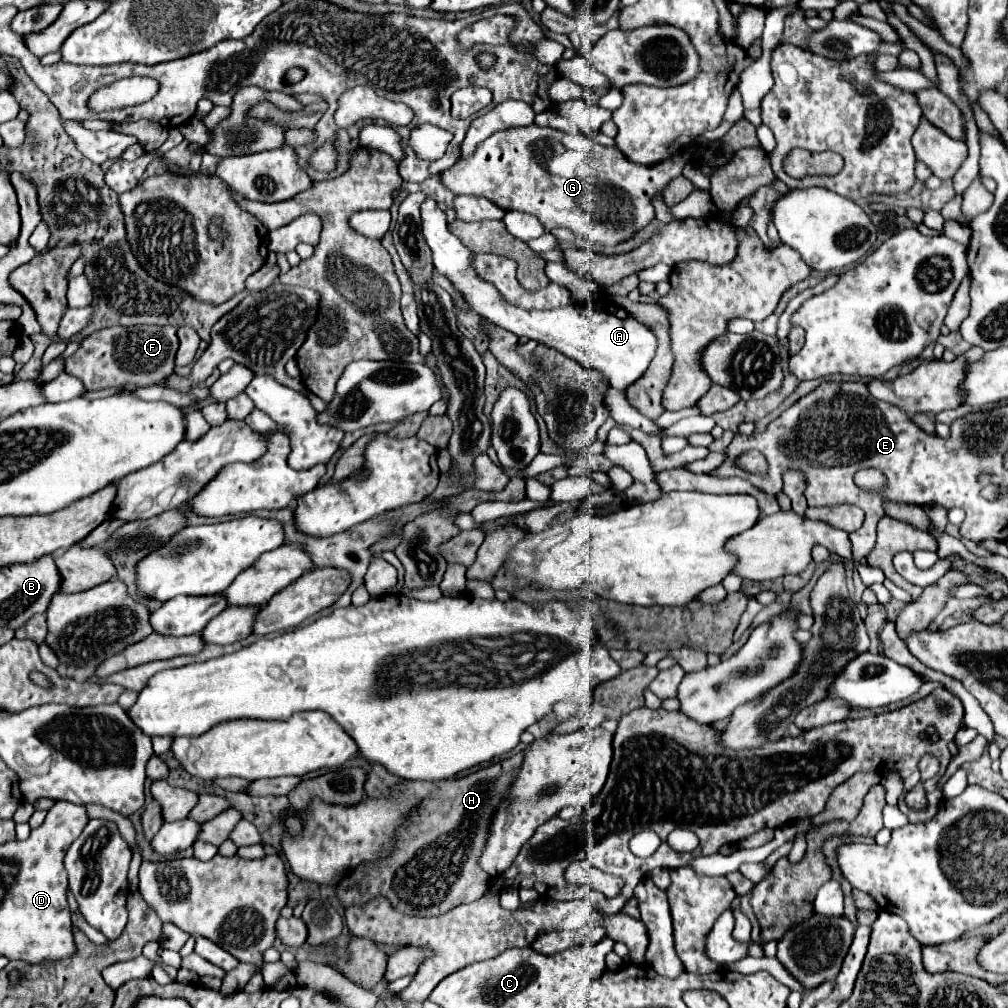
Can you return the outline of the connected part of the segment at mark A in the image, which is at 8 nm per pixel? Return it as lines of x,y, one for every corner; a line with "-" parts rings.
428,198
420,206
422,214
422,234
426,238
426,244
432,250
434,266
452,282
460,292
464,292
474,308
482,318
488,322
518,334
520,338
538,340
550,348
556,348
558,352
566,354
568,358
578,360
582,366
604,374
608,378
610,386
618,390
626,390
632,382
636,382
648,364
654,358
656,352
656,334
648,330
642,322
636,322
628,312
624,310
592,310
586,306
566,306
566,308
552,308
552,310
524,310
518,306
512,306
504,302
496,288
476,276
470,268
470,250
462,246
462,242
450,234
446,214
438,208
438,204

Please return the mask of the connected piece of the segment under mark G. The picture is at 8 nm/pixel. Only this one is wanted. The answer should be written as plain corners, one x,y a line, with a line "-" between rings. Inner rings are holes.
532,124
492,134
476,148
470,158
456,162
440,176
446,188
456,194
482,196
502,210
520,210
534,214
542,222
546,232
552,232
554,228
568,228
570,232
574,232
574,236
582,236
592,244
616,246
632,238
638,230
646,228
654,220
654,198
662,194
670,180
682,174
682,168
688,160
690,154
678,154
656,166
638,166
626,160
626,156
616,146
602,146
584,134
568,134
556,128
542,128
-
562,154
576,154
576,158
572,158
572,162
562,162

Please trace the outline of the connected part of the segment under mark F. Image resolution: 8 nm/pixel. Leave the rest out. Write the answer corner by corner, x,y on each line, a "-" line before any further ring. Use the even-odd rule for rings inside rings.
112,326
96,330
86,336
80,350
66,358
64,372
76,376
84,382
86,390
102,390
102,388
120,388
126,384
134,386
152,386
160,380
168,378
174,372
174,356
178,350
178,336
174,326

